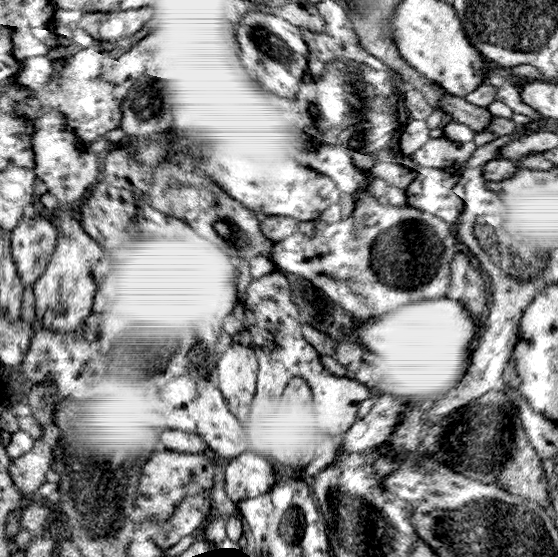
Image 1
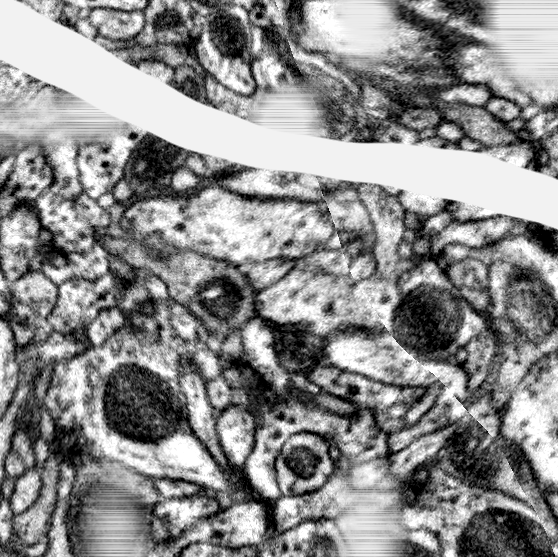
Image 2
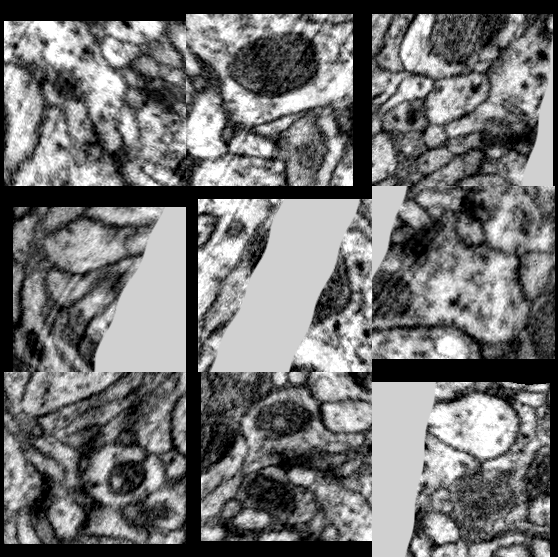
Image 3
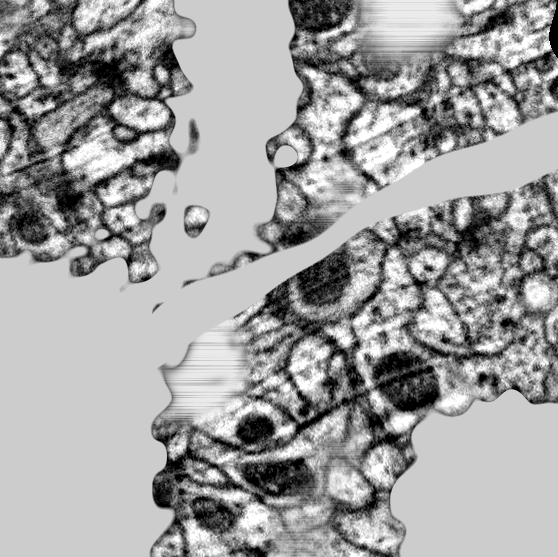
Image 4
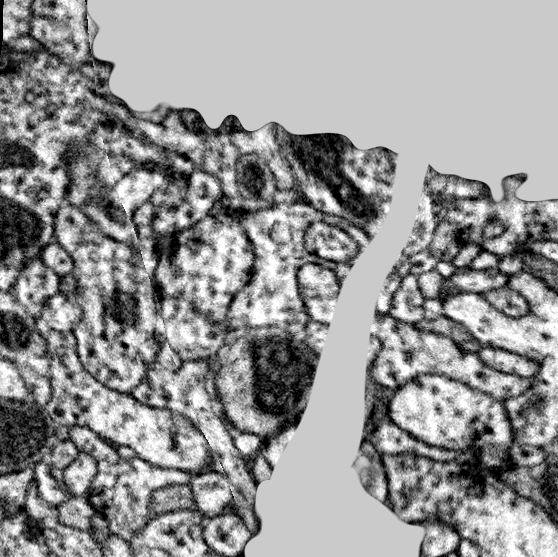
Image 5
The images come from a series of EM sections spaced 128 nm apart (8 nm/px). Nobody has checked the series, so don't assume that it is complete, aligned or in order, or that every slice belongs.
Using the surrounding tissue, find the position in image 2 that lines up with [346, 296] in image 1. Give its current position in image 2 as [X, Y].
[346, 328]

